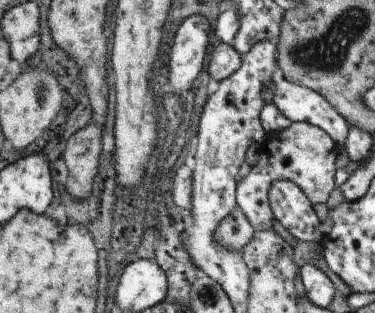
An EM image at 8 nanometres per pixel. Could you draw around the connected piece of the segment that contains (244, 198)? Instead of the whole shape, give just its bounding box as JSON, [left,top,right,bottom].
[236,121,335,231]

